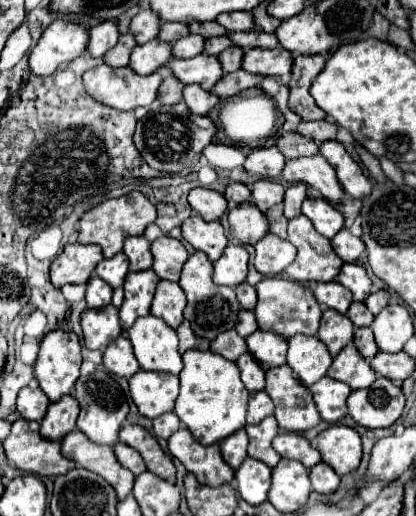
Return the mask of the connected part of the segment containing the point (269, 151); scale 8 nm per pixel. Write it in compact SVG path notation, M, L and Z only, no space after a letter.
M276 146L252 150L244 162L244 168L250 174L258 174L260 178L280 178L284 170L286 158L280 154Z

